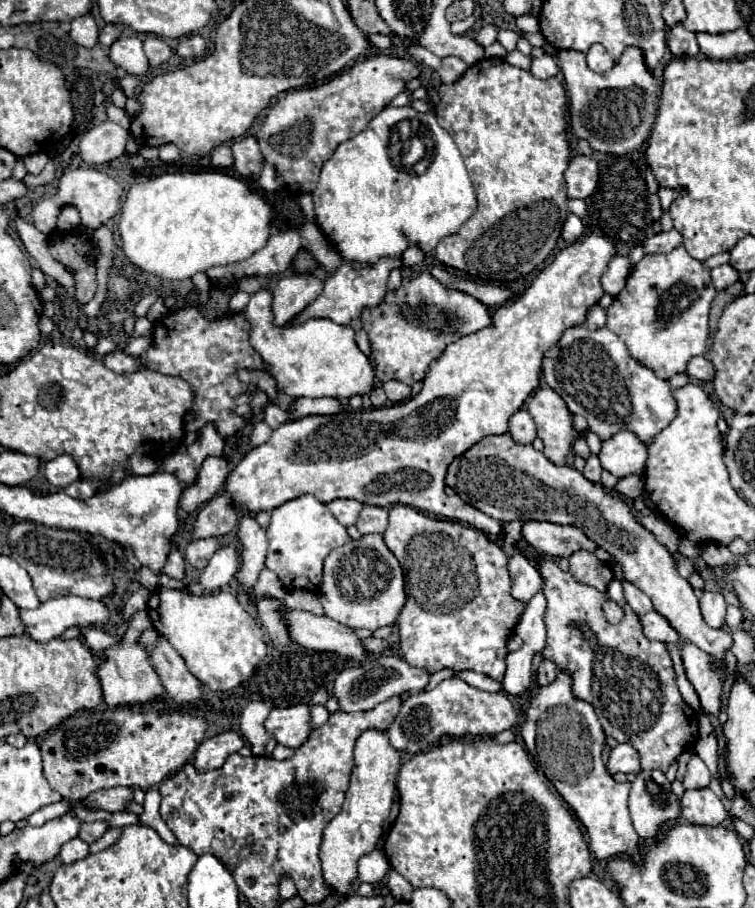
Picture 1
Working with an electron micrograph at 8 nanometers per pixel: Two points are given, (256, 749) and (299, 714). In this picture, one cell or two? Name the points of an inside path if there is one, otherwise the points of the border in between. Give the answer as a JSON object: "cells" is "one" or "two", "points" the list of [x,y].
{"cells":"two","points":[[271,708],[269,716],[267,717],[264,726],[267,730],[267,733],[270,733],[270,736],[272,738]]}

